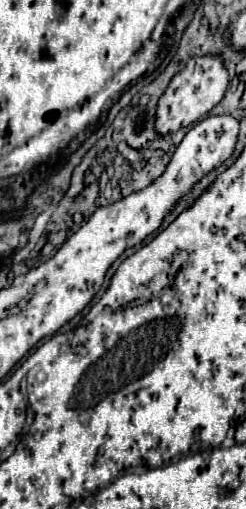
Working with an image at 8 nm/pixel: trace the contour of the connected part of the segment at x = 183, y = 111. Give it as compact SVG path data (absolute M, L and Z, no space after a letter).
M196 56L192 58L186 68L172 78L166 92L158 100L158 112L156 112L156 130L158 134L176 132L178 128L190 126L198 122L202 116L206 116L224 96L228 88L228 72L220 58L216 56Z

